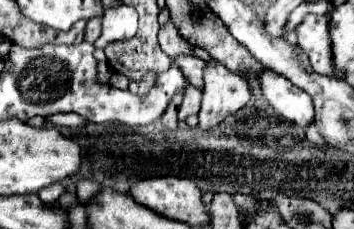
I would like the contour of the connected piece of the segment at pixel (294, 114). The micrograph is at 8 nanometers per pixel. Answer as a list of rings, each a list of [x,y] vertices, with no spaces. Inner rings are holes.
[[[267,70],[259,76],[263,96],[267,102],[279,112],[285,120],[301,126],[303,130],[313,124],[315,108],[313,100],[297,86],[293,86],[287,78],[275,74],[273,70]]]

